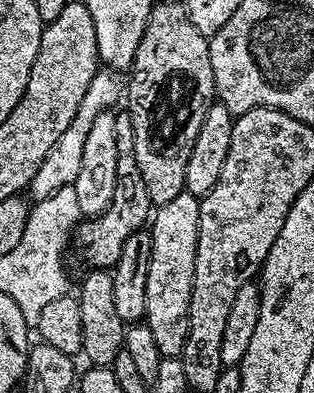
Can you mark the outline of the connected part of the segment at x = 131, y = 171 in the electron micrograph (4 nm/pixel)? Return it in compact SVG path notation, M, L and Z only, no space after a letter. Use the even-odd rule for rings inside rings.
M122 111L115 119L115 139L119 159L116 166L116 187L112 195L111 205L97 217L83 219L72 230L72 253L86 264L87 270L113 270L120 259L120 250L132 231L143 228L151 220L152 206L148 187L144 187L144 179L140 179L140 167L136 167L136 151L132 135L132 119L129 112Z

